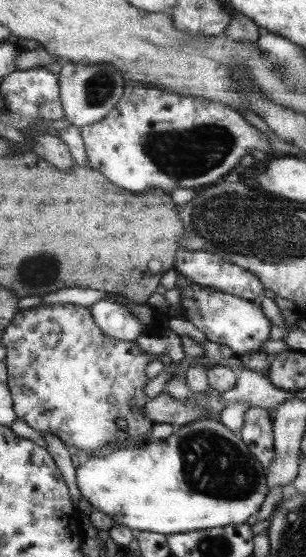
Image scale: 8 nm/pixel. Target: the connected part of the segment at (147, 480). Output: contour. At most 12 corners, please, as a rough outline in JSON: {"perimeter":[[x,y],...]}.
{"perimeter":[[203,418],[83,460],[83,498],[135,532],[237,526],[268,493]]}

